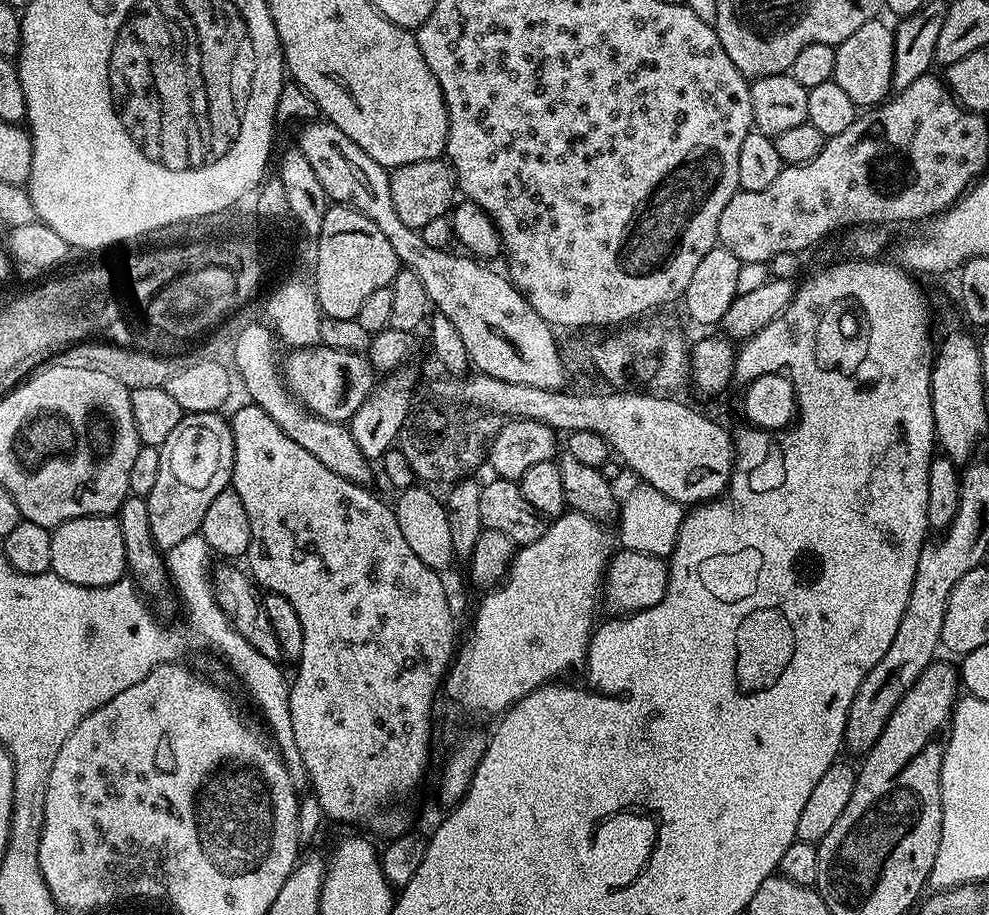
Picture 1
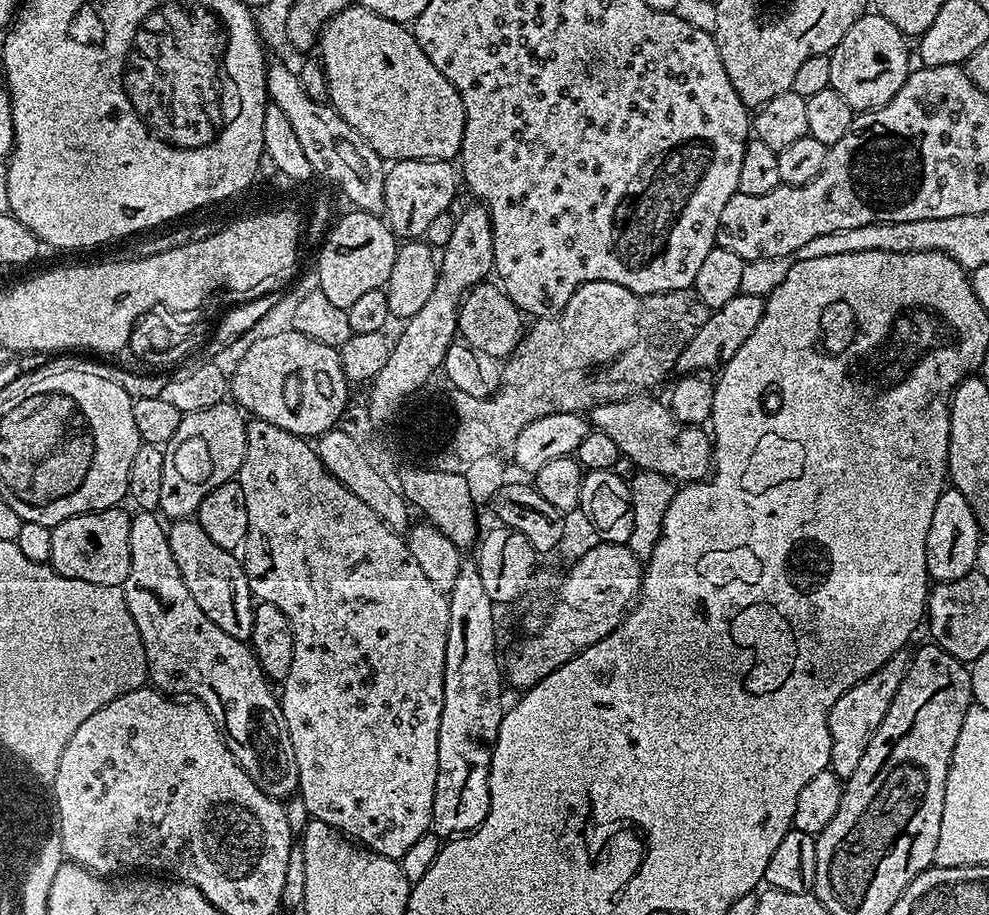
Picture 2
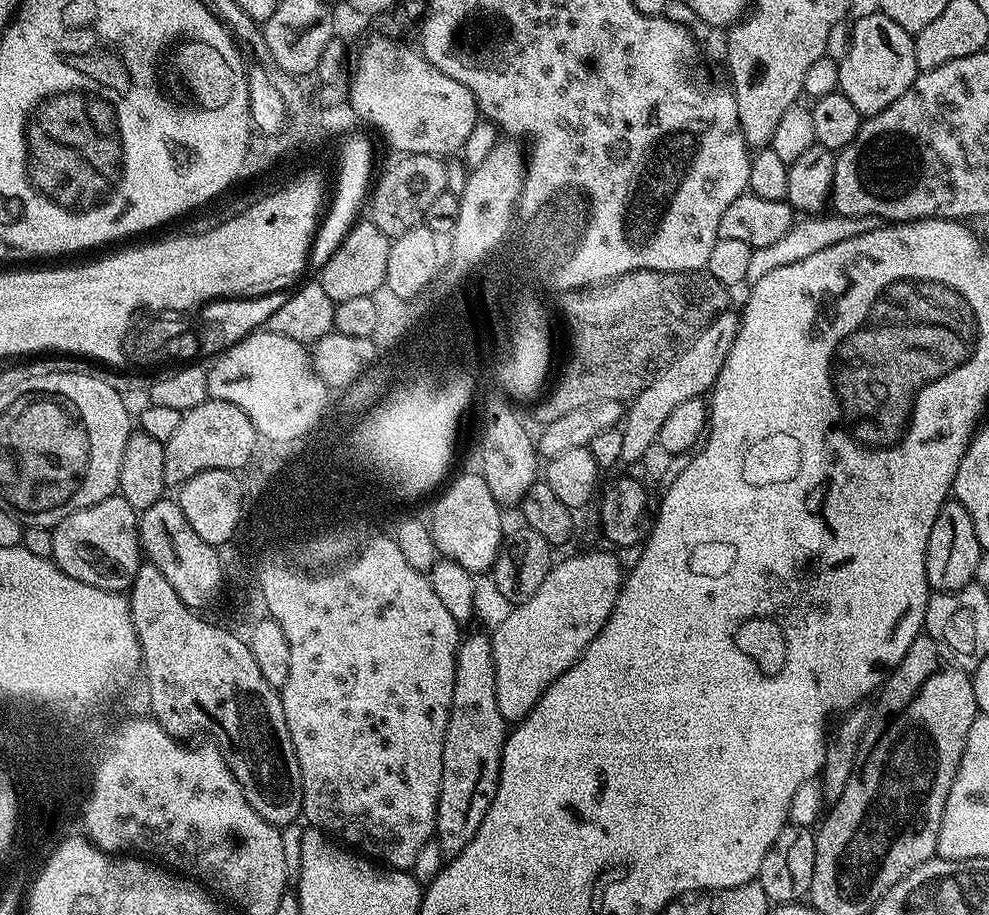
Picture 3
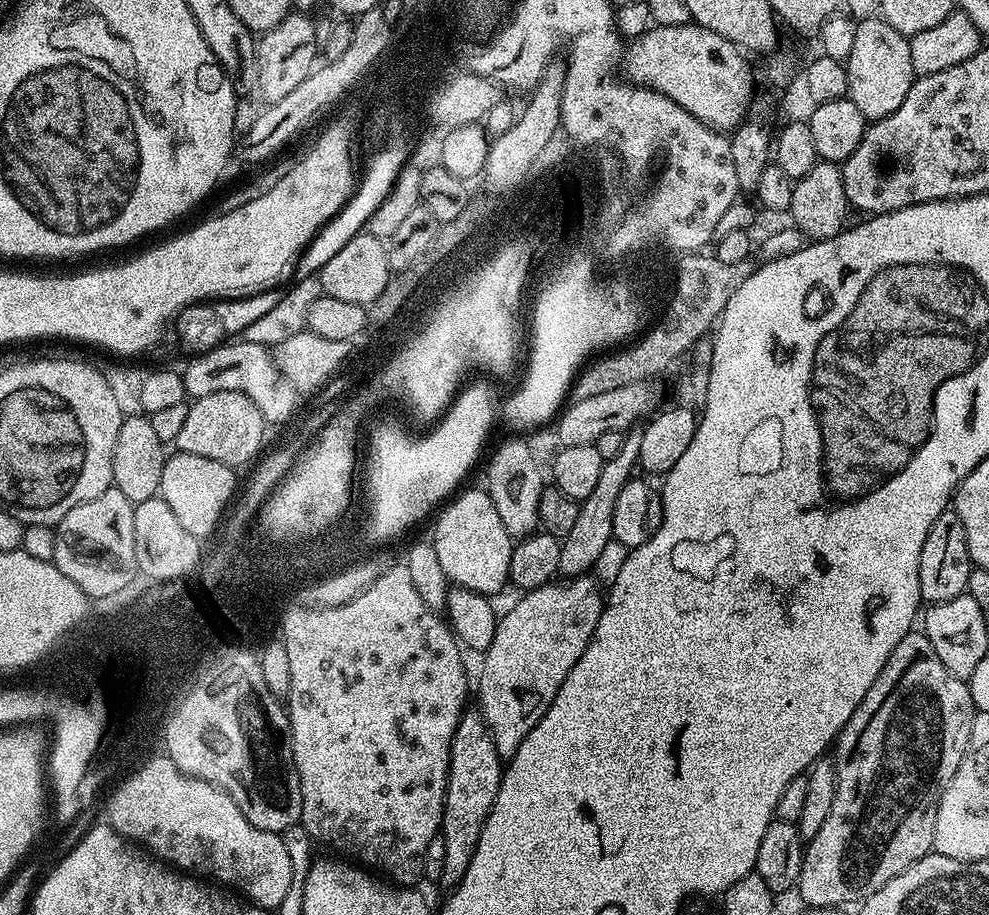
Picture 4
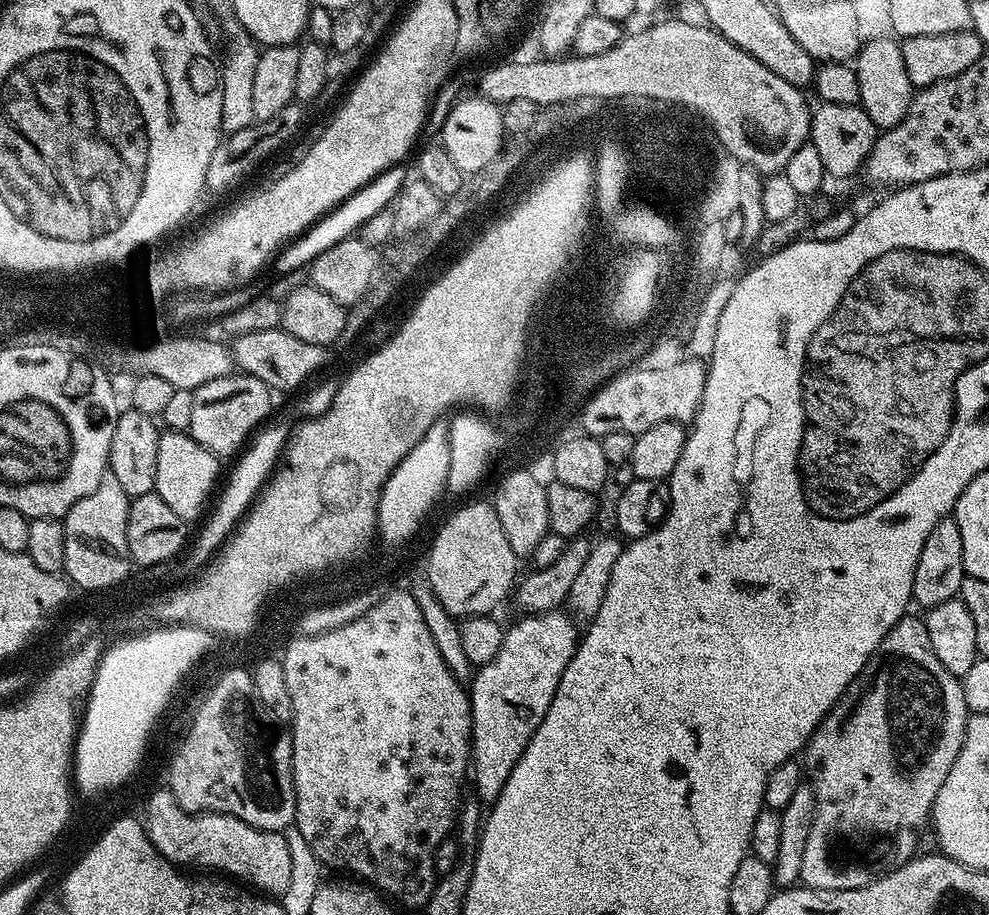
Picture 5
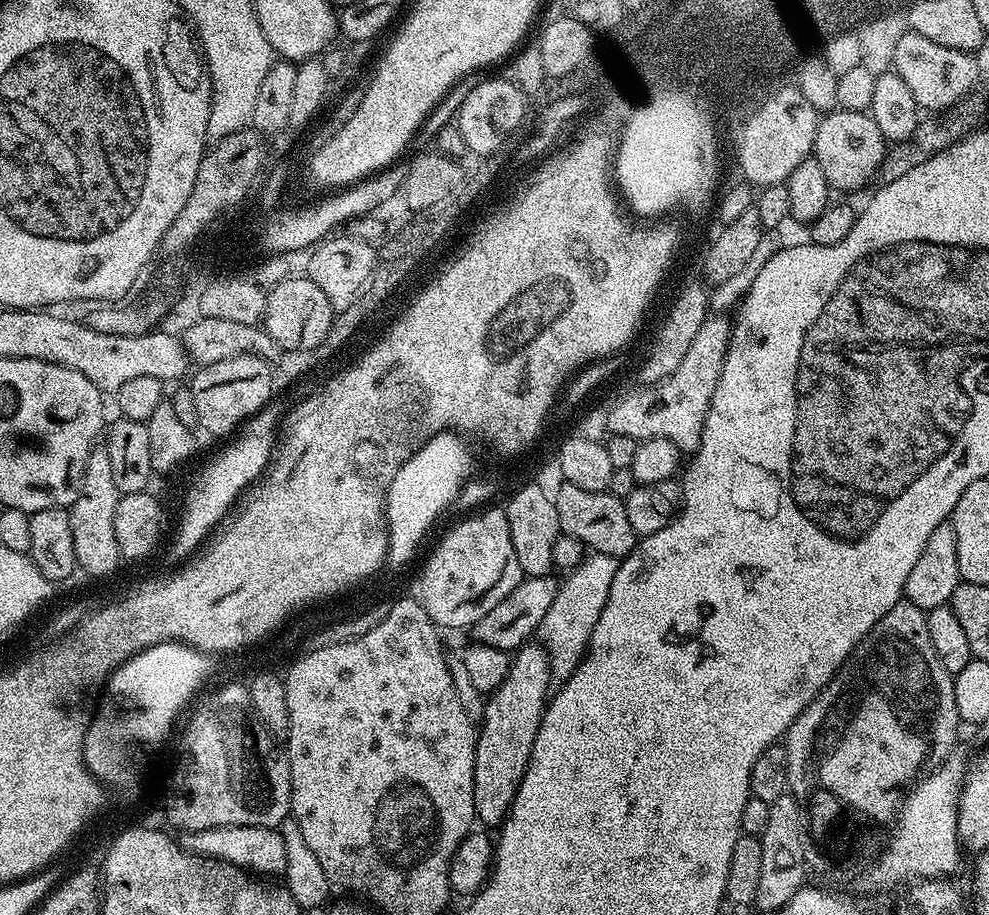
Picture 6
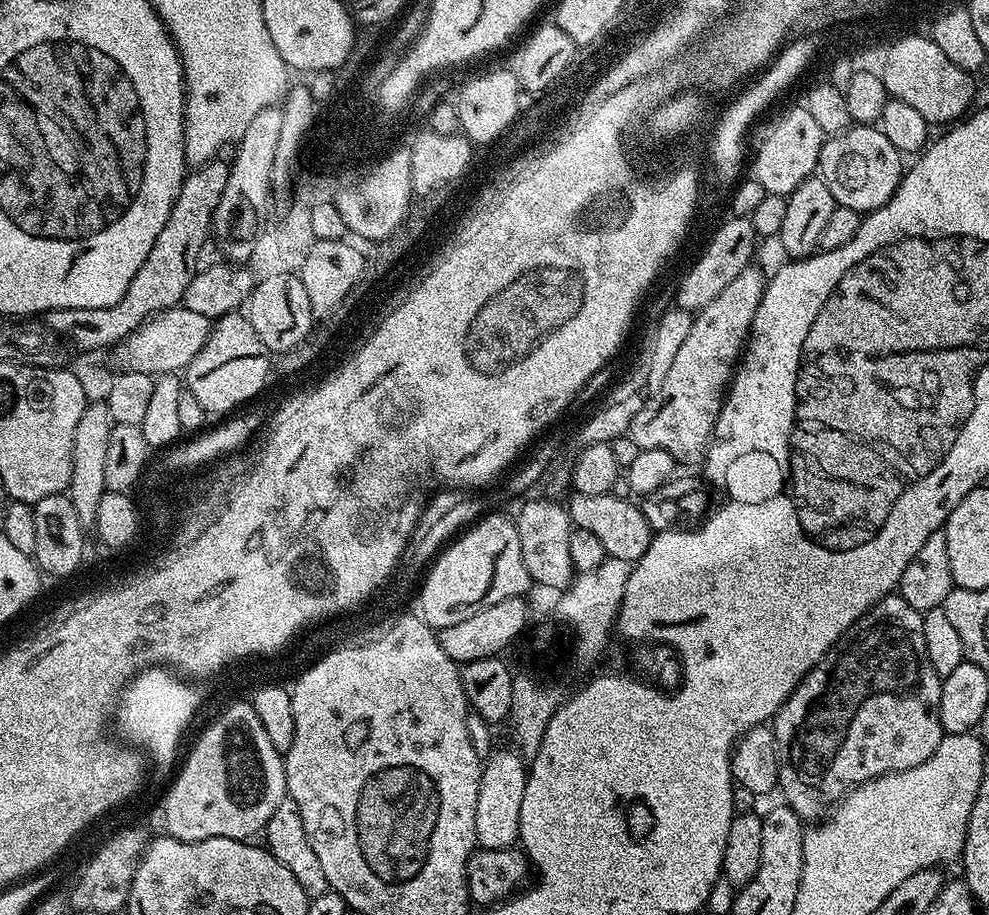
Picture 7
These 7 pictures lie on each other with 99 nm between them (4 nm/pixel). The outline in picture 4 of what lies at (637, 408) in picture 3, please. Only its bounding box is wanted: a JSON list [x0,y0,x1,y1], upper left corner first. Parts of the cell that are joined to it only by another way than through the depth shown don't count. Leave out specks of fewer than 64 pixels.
[559,430,640,578]

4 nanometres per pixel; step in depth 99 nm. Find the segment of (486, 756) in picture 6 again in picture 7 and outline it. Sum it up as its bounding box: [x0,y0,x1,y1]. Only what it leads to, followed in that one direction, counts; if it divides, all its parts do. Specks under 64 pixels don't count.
[474,747,528,850]

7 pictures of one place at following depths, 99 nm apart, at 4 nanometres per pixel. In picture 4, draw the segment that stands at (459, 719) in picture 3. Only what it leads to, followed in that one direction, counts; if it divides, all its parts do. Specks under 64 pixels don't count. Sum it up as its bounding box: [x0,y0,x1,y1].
[442,711,502,886]

